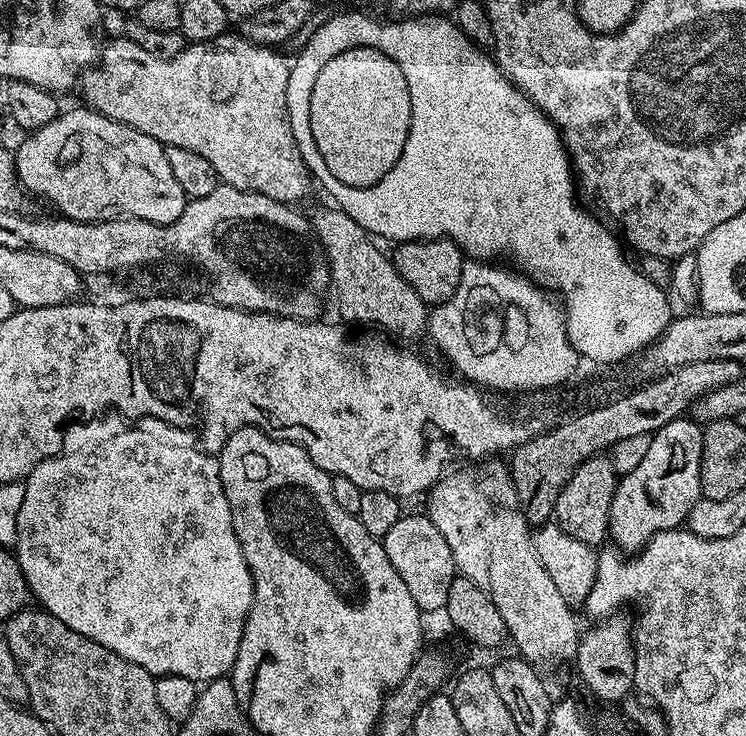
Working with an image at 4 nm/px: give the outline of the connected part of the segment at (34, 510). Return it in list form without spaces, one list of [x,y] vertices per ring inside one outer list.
[[[104,414],[99,418],[88,418],[83,422],[69,423],[64,434],[64,447],[61,448],[60,455],[50,456],[48,459],[43,460],[38,466],[34,466],[32,473],[23,481],[23,486],[22,510],[18,510],[18,526],[14,533],[14,539],[16,539],[14,555],[28,583],[29,593],[34,597],[35,603],[36,600],[40,603],[37,605],[39,605],[43,611],[49,612],[54,618],[58,618],[58,622],[66,622],[66,626],[70,626],[70,630],[78,630],[78,634],[82,634],[86,638],[98,642],[98,646],[106,646],[106,650],[110,650],[114,654],[126,658],[126,662],[134,662],[138,666],[142,666],[142,670],[146,670],[155,677],[181,676],[182,678],[190,678],[197,682],[207,682],[209,680],[219,680],[227,677],[229,673],[231,673],[232,667],[234,666],[234,658],[238,658],[238,648],[242,642],[242,632],[246,626],[246,620],[250,614],[250,610],[252,609],[254,586],[252,585],[252,575],[246,566],[246,558],[242,554],[242,546],[234,534],[230,502],[226,502],[226,494],[222,490],[219,459],[217,459],[213,453],[205,452],[204,449],[200,447],[197,437],[193,435],[189,429],[175,428],[173,424],[167,424],[161,420],[150,420],[147,418],[140,418],[135,422],[129,422],[125,417],[119,414]]]

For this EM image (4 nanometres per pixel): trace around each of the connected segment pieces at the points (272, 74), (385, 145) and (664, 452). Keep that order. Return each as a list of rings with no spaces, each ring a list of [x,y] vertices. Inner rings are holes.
[[[241,34],[232,35],[219,36],[206,44],[189,43],[174,58],[169,60],[163,60],[154,54],[149,54],[146,50],[142,50],[142,46],[138,46],[138,42],[130,42],[126,38],[112,40],[108,45],[105,43],[98,63],[91,68],[84,69],[80,74],[78,93],[80,92],[81,98],[84,99],[81,101],[94,112],[100,112],[112,120],[122,122],[142,134],[150,134],[150,138],[154,138],[159,144],[170,148],[194,150],[194,154],[202,154],[202,158],[206,158],[206,162],[210,162],[210,166],[214,166],[214,170],[220,176],[221,184],[229,184],[238,190],[257,192],[282,204],[299,205],[299,200],[304,200],[311,194],[314,180],[308,171],[308,165],[305,164],[302,154],[298,150],[296,139],[294,138],[294,130],[290,126],[290,114],[288,113],[288,103],[286,102],[288,73],[290,71],[289,61],[287,59],[284,61],[275,47],[256,44]]]
[[[368,48],[368,68],[364,68],[364,72],[368,72],[368,76],[360,76],[360,60],[364,60],[364,56],[344,56],[344,60],[340,60],[340,52],[334,53],[334,59],[329,60],[324,66],[324,72],[320,72],[320,76],[316,76],[316,84],[312,84],[312,140],[316,140],[316,152],[320,152],[320,160],[324,160],[324,164],[320,164],[320,168],[324,168],[324,172],[340,172],[340,183],[348,183],[353,186],[374,186],[386,175],[386,170],[390,170],[398,162],[398,157],[402,154],[402,146],[406,146],[406,134],[410,130],[410,101],[409,96],[400,96],[400,92],[396,92],[396,88],[400,88],[400,80],[404,80],[400,67],[392,61],[386,54],[377,54],[372,48]],[[344,60],[352,60],[352,64],[356,64],[356,68],[344,68]]]
[[[681,418],[666,422],[650,437],[650,450],[642,458],[642,463],[630,474],[619,477],[614,490],[614,502],[610,502],[610,522],[608,535],[611,543],[625,554],[635,554],[648,543],[654,534],[671,528],[679,528],[685,523],[690,510],[696,505],[700,495],[700,467],[702,466],[702,438],[704,428],[695,419]]]

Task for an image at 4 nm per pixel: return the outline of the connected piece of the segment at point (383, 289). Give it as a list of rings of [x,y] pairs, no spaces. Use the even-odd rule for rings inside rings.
[[[335,206],[324,208],[310,220],[312,230],[319,238],[332,270],[334,296],[340,299],[340,312],[356,324],[377,324],[385,333],[393,337],[405,336],[412,340],[424,336],[430,315],[425,304],[414,290],[398,274],[391,259],[379,248],[381,245],[350,214],[341,212]],[[388,331],[388,332],[387,332]],[[396,335],[396,336],[395,336]]]

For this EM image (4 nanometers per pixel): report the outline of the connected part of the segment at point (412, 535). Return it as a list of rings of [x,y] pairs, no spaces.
[[[401,514],[394,527],[382,537],[382,543],[386,550],[386,558],[398,570],[402,582],[406,582],[406,590],[421,610],[421,613],[440,612],[446,606],[446,597],[450,595],[450,582],[454,582],[457,576],[454,554],[446,538],[442,538],[438,526],[427,514],[420,516],[408,516]]]

